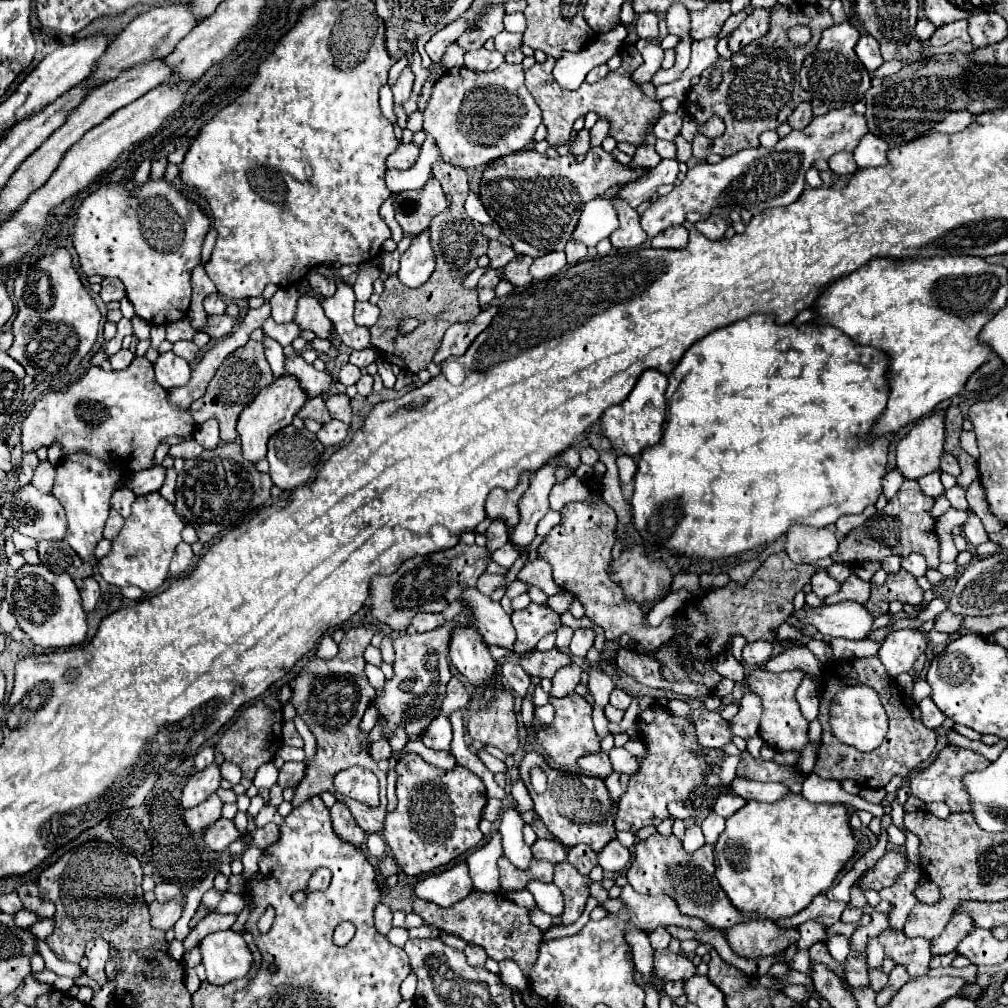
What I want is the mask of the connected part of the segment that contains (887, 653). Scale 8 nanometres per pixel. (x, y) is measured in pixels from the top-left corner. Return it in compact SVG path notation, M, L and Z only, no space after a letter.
M903 629L903 631L891 633L883 641L877 657L885 665L887 673L891 677L897 677L903 671L911 671L913 663L919 659L919 655L923 655L925 647L927 647L927 641L921 631Z

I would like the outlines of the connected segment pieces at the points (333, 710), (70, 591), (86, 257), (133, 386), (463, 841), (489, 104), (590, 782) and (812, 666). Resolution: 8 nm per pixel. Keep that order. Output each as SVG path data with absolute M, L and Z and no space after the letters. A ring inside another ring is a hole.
M353 627L345 631L343 641L339 643L339 653L329 659L311 659L293 685L293 697L291 703L297 707L297 713L305 719L311 733L317 739L317 749L313 759L307 763L307 773L297 785L293 795L293 807L303 805L315 795L321 795L325 791L335 795L333 789L333 775L341 769L361 765L371 769L379 777L381 791L385 791L385 773L379 771L377 761L371 757L371 743L365 745L369 735L359 729L363 713L369 703L375 699L375 689L369 685L369 679L365 675L365 659L363 653L369 647L373 637L373 629L367 627Z
M25 565L7 585L7 603L19 627L43 649L67 649L81 645L87 637L87 615L81 605L81 595L73 579L65 573L55 575L43 565Z
M149 179L135 191L135 197L123 183L101 185L77 211L73 245L85 275L121 279L139 319L151 325L169 325L181 321L189 311L191 273L201 265L201 247L209 225L205 213L165 179Z
M135 357L125 371L105 371L101 367L91 367L85 373L85 377L69 385L65 391L51 391L43 395L23 421L21 443L25 453L37 451L41 447L49 449L53 443L59 443L61 457L69 457L73 453L89 453L91 457L97 457L109 463L111 467L125 463L125 473L131 475L153 467L153 453L163 439L173 435L185 437L191 435L193 431L195 421L191 417L191 409L173 405L167 399L167 391L161 385L157 385L153 365L145 357Z
M415 753L405 755L397 761L397 799L397 809L385 815L379 833L405 875L415 877L443 867L459 855L473 851L485 839L479 831L479 821L487 805L487 789L481 777L463 765L445 771L425 763Z
M509 63L487 73L465 67L445 71L433 85L431 99L423 113L423 129L437 141L443 161L463 169L487 165L497 157L531 147L539 125L541 109L525 87L523 69L521 65Z
M529 751L523 757L523 761L519 765L519 773L521 773L521 781L529 789L531 799L535 803L535 813L545 823L549 833L555 839L559 839L565 847L573 847L573 845L585 843L595 853L599 853L609 841L613 841L617 837L613 819L617 815L619 803L611 799L611 793L605 787L601 777L589 777L589 775L583 775L583 773L569 773L569 771L553 769L553 767L549 767L547 759L541 753L537 753L537 751ZM535 765L545 769L547 779L549 779L547 781L547 791L541 793L541 795L535 793L531 783L529 783L529 769L535 767Z
M807 647L789 649L789 651L783 651L775 657L771 657L771 661L765 663L765 669L773 671L773 673L803 669L807 673L813 673L815 677L819 677L823 673L823 665L813 657L813 653Z

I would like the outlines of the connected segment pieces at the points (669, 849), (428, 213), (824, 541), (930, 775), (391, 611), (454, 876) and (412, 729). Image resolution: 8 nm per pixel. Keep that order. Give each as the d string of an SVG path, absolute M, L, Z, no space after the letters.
M653 835L647 841L639 841L635 845L635 857L631 861L631 867L627 869L627 879L637 893L645 895L665 893L677 901L681 913L701 917L707 925L717 929L729 929L741 921L751 919L741 917L741 913L737 913L737 909L733 909L733 905L725 901L725 893L721 893L721 887L715 879L715 857L711 845L703 845L697 853L689 855L685 853L677 837Z
M429 179L429 183L419 191L401 191L393 201L395 219L403 227L403 231L411 237L429 229L431 219L439 215L447 207L445 193L437 179Z
M795 525L787 533L785 551L795 563L815 565L821 557L831 557L839 549L839 539L829 527Z
M947 745L947 747L943 747L943 749L937 753L935 761L933 761L927 769L919 771L919 773L909 781L909 787L911 787L913 795L915 795L917 799L921 799L923 803L943 801L945 805L949 805L949 809L951 809L953 813L969 811L969 809L973 809L973 807L971 807L973 801L971 801L969 793L967 793L967 789L965 789L965 785L963 785L963 777L965 777L967 773L973 773L973 771L983 771L983 769L987 769L987 765L991 765L991 761L985 759L981 753L975 753L975 751L971 751L971 749L963 749L963 747L957 747L957 745Z
M457 543L455 547L445 551L411 557L393 575L373 577L369 587L371 615L395 631L405 631L417 613L441 613L461 597L463 589L475 587L477 579L485 573L489 559L491 557L485 547L465 543Z
M465 861L459 865L453 865L447 871L427 875L415 885L415 895L419 899L431 901L435 905L455 905L457 901L465 899L473 891L473 885L469 881L467 865Z
M463 605L461 613L453 621L449 621L429 633L421 633L421 635L399 633L399 637L393 639L395 675L391 681L385 683L383 697L375 699L379 715L387 717L387 731L385 731L387 737L391 735L391 731L397 725L403 725L407 729L409 739L417 739L423 733L423 729L429 725L429 721L439 715L441 701L445 699L445 687L451 679L451 667L449 667L451 635L457 627L469 627L469 625L473 625L471 611L469 611L469 607Z

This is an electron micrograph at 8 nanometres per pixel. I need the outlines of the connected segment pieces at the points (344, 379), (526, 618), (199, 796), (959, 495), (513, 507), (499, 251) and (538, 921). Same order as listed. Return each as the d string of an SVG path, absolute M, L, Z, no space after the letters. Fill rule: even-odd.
M347 363L347 365L341 369L341 373L339 373L337 379L339 379L345 387L351 387L351 385L357 385L359 377L361 377L361 369L355 367L355 365L351 365L351 363Z
M531 603L523 611L515 611L511 619L517 633L515 653L525 653L535 649L543 635L557 631L561 625L557 613L549 613L547 605L537 605L537 603Z
M215 763L209 765L209 769L193 773L183 787L183 795L181 795L183 809L191 809L203 803L211 793L219 789L219 781L221 781L221 771Z
M955 485L955 487L951 487L951 489L945 491L947 499L951 501L951 507L955 507L955 509L965 509L965 507L967 507L965 493L967 493L967 489L961 487L961 485Z
M529 475L521 477L519 487L513 491L503 491L503 489L495 489L485 503L485 513L489 519L503 519L507 529L513 529L513 525L517 525L517 501L521 499L521 495L525 493L525 489L529 487Z
M491 241L491 243L489 243L487 255L489 255L489 259L491 259L491 267L497 269L497 271L503 269L509 261L513 261L513 259L517 257L517 253L515 253L511 247L507 247L507 245L499 243L499 241Z
M539 907L529 909L529 917L531 917L531 923L533 923L535 927L539 927L541 931L547 931L547 929L551 927L551 923L553 923L553 917L547 915L545 911L541 911Z

